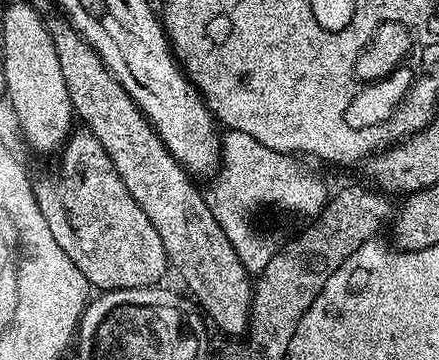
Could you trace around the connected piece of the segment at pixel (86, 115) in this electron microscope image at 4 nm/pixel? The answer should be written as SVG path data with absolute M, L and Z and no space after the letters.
M50 17L47 23L51 39L54 40L55 51L59 56L60 71L63 72L67 92L70 93L74 115L80 120L82 118L85 121L82 122L84 129L90 130L99 140L99 144L103 144L107 156L111 156L111 164L115 164L115 172L119 172L119 180L127 184L127 192L135 196L135 204L139 204L139 208L147 212L147 220L155 224L155 232L159 232L159 240L163 240L163 248L169 257L170 267L174 271L177 269L178 276L185 281L184 289L195 299L204 317L212 325L214 322L225 334L244 335L250 329L254 283L205 204L204 193L200 189L197 191L197 186L193 183L196 181L179 165L175 156L171 156L163 140L159 140L153 125L141 115L141 110L131 100L131 96L127 96L125 89L113 79L112 72L81 38L81 33L64 17L56 17L53 19Z

